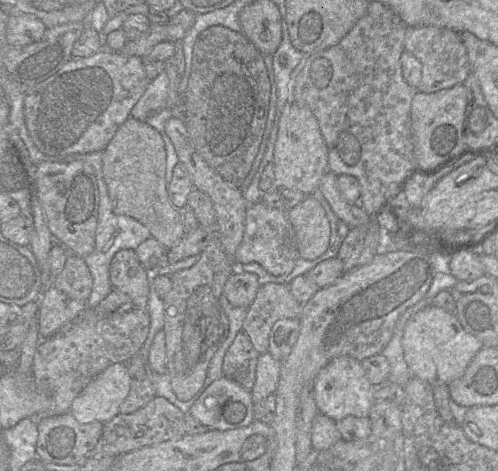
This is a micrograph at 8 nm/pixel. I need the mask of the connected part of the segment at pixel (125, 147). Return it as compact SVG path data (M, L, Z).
M128 117L102 152L103 178L114 213L134 218L165 248L173 247L186 232L180 211L169 200L165 181L166 151L160 133L147 123Z

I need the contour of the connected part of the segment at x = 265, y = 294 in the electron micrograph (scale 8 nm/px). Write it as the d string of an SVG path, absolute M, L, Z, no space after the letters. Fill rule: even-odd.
M288 284L260 285L247 309L242 331L249 336L259 354L268 352L269 333L274 323L285 318L299 319L302 306L292 295Z

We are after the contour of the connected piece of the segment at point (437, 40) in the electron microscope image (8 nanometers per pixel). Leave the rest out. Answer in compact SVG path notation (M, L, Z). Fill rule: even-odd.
M406 26L403 43L404 50L412 53L422 66L417 91L432 93L457 84L463 85L470 73L467 51L460 33L434 26Z

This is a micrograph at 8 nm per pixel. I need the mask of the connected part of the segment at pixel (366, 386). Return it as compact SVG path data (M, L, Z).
M339 356L323 367L315 378L314 400L319 413L341 420L347 416L368 417L374 402L372 385L366 378L360 361L350 356Z

